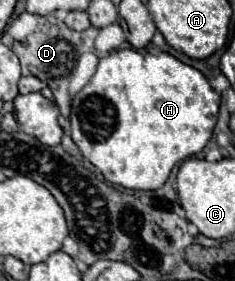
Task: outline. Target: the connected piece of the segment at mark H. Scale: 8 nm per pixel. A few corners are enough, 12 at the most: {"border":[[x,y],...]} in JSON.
{"border":[[119,49],[73,97],[109,183],[159,189],[203,151],[219,93],[165,51]]}

